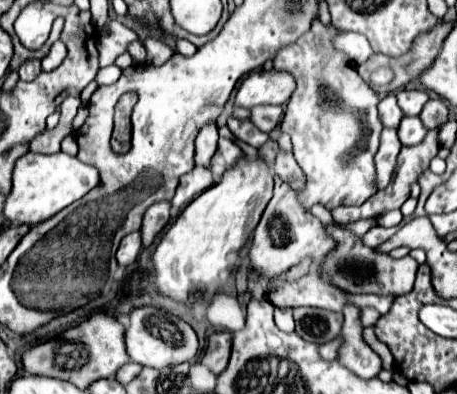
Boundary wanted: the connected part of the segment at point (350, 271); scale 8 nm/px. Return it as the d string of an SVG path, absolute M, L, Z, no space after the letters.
M327 227L331 237L339 237L339 249L331 253L329 261L323 261L319 265L319 273L323 277L329 277L337 287L343 287L349 293L377 293L377 295L403 295L413 289L415 283L415 259L403 257L403 259L391 259L389 255L379 255L373 249L365 247L357 235L353 235L347 229Z

